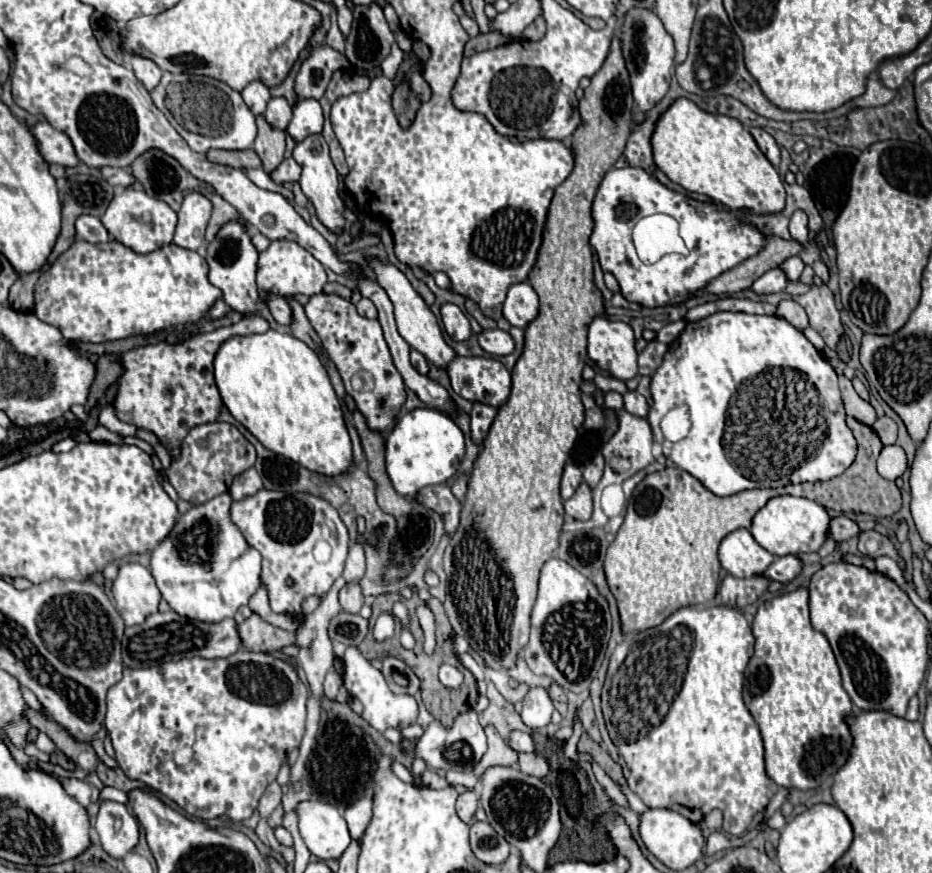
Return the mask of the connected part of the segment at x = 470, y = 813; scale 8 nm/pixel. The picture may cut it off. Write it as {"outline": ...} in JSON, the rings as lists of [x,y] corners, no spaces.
{"outline":[[[466,790],[464,794],[460,794],[460,798],[456,802],[456,812],[458,812],[462,822],[470,824],[472,818],[474,818],[476,808],[478,808],[478,796],[472,790]]]}

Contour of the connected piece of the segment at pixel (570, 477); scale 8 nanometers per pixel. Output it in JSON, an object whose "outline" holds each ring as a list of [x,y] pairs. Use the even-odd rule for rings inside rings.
{"outline":[[[568,464],[568,466],[564,468],[564,476],[562,476],[562,484],[560,484],[562,500],[568,500],[568,498],[576,492],[576,488],[580,486],[580,482],[582,482],[582,472],[580,472],[580,468],[574,466],[574,464]]]}

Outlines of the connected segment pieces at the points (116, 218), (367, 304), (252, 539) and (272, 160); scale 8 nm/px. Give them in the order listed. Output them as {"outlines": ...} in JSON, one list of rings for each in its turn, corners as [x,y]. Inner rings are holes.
{"outlines":[[[[126,188],[126,190],[118,192],[114,196],[114,200],[110,202],[110,206],[106,208],[106,212],[102,216],[102,224],[124,246],[132,248],[134,252],[148,254],[148,252],[154,252],[156,248],[162,248],[172,242],[174,228],[178,224],[178,216],[166,202],[154,200],[144,190]]],[[[362,298],[358,304],[356,304],[356,308],[358,308],[358,314],[360,316],[364,316],[364,318],[376,318],[376,308],[374,308],[374,304],[368,300],[368,298]]],[[[260,490],[254,496],[248,496],[240,502],[232,504],[232,522],[242,530],[246,542],[250,546],[254,546],[256,550],[260,550],[262,554],[262,582],[268,586],[268,596],[270,596],[270,606],[272,612],[276,614],[292,614],[292,616],[300,616],[300,604],[306,596],[324,596],[330,586],[334,584],[334,580],[342,574],[344,570],[344,560],[348,556],[348,530],[344,526],[344,522],[340,520],[336,508],[320,498],[320,496],[312,496],[312,494],[304,494],[304,492],[276,492],[276,490]],[[286,578],[292,578],[294,584],[288,586]]],[[[258,116],[256,122],[258,122],[258,136],[256,136],[256,142],[254,142],[254,150],[262,160],[264,172],[270,174],[284,160],[286,134],[282,130],[270,128],[262,116]]]]}

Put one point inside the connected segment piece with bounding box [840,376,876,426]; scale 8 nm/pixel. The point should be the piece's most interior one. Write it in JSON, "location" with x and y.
{"location":[861,410]}

